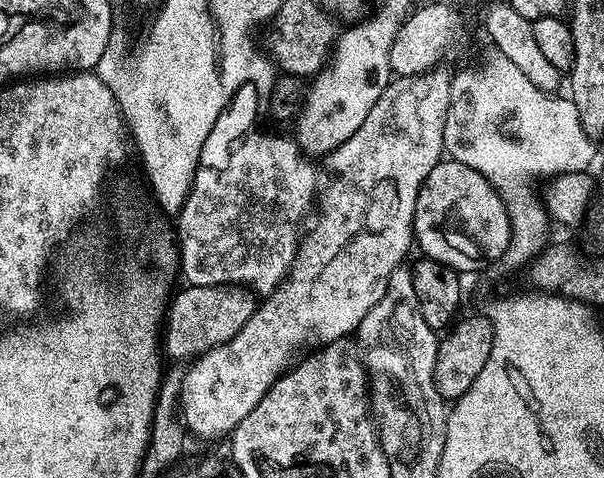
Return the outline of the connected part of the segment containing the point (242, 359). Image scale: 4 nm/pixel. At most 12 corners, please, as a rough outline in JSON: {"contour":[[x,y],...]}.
{"contour":[[452,73],[394,77],[289,277],[181,378],[233,434],[313,333],[349,338],[415,244]]}

